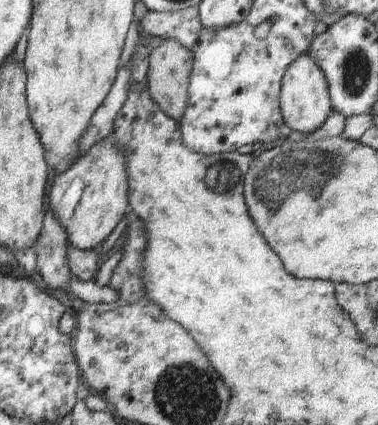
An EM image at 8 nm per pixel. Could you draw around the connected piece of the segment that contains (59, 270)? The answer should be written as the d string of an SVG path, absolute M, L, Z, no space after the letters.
M45 212L43 229L31 248L37 258L37 272L54 290L65 290L70 282L72 274L67 259L68 245L68 235L53 212Z

